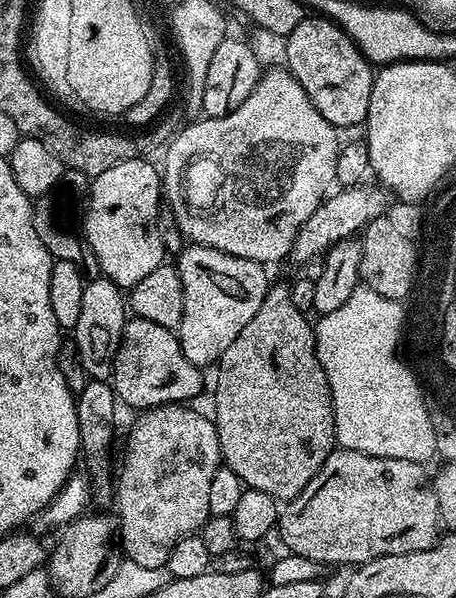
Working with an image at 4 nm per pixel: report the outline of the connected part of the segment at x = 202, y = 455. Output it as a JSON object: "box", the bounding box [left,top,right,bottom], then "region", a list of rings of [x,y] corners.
{"box":[115,405,223,569],"region":[[[170,405],[168,407],[150,407],[142,410],[141,415],[133,423],[133,428],[129,431],[129,440],[125,443],[125,456],[121,459],[121,476],[115,479],[115,500],[117,499],[117,511],[115,518],[119,524],[119,546],[125,559],[135,561],[135,565],[147,565],[147,569],[164,567],[167,557],[171,557],[171,549],[183,541],[183,537],[196,535],[200,532],[201,526],[209,520],[209,506],[207,505],[207,489],[211,486],[211,477],[223,465],[221,457],[221,446],[219,445],[219,433],[217,424],[208,414],[200,415],[197,411],[192,411],[189,405]]]}

